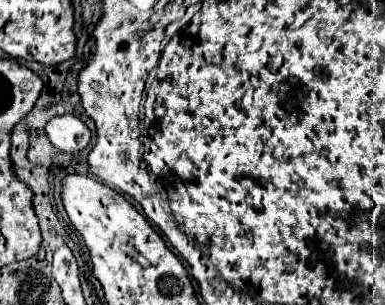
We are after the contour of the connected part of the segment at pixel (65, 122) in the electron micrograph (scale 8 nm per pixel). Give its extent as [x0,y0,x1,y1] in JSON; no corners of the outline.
[46,113,92,153]

